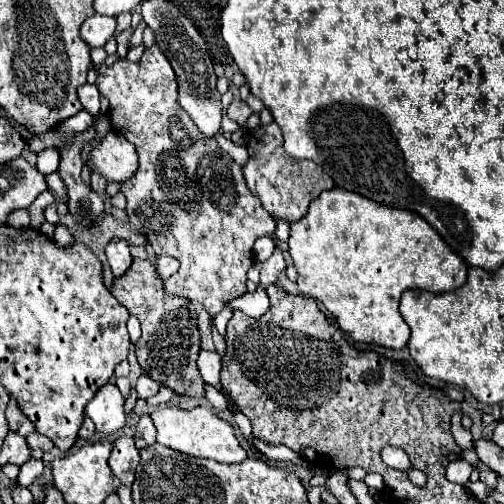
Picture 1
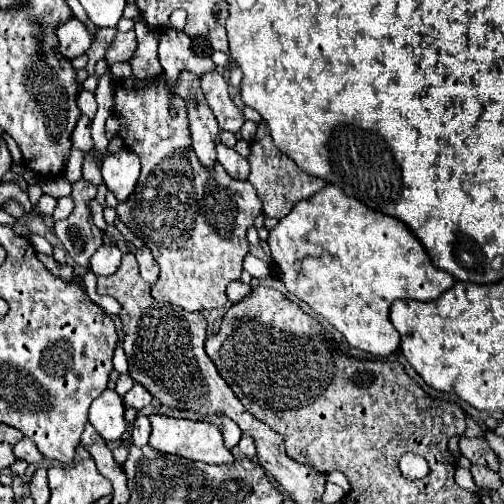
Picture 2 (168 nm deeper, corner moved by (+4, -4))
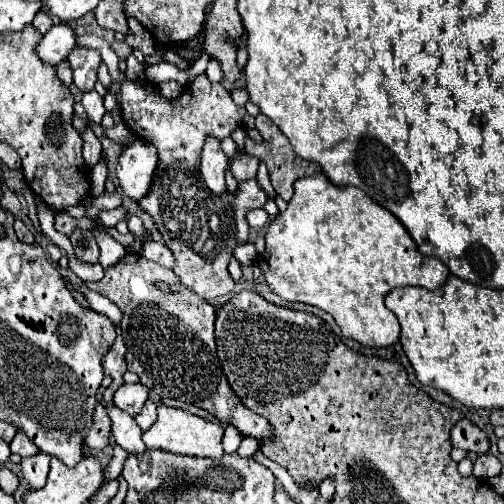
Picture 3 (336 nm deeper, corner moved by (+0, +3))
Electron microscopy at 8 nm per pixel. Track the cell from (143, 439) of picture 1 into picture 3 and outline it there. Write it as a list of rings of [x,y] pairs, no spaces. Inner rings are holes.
[[[147,400],[143,410],[135,416],[135,420],[137,420],[137,424],[141,426],[143,432],[149,430],[155,424],[155,420],[157,420],[157,404],[153,400]]]

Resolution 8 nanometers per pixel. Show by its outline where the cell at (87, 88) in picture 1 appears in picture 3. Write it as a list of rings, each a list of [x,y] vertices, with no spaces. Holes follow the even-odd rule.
[[[89,90],[83,94],[83,108],[95,124],[101,124],[101,118],[105,114],[105,106],[103,106],[103,98],[95,90]]]

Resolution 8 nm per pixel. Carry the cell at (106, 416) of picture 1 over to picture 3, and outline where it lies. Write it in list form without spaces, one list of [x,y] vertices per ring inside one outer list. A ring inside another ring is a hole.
[[[101,400],[101,404],[103,404],[103,408],[105,408],[105,412],[107,412],[109,420],[111,420],[111,434],[115,438],[115,442],[121,448],[125,448],[129,454],[137,454],[137,456],[143,454],[147,450],[147,446],[141,440],[141,434],[143,432],[137,426],[135,418],[131,414],[123,412],[121,408],[117,408],[113,402],[111,404],[105,404]]]

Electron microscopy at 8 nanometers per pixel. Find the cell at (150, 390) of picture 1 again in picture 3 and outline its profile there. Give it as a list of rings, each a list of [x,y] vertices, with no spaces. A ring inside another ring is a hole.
[[[137,382],[137,384],[121,384],[119,390],[113,396],[113,402],[121,410],[125,410],[131,416],[135,416],[143,408],[147,396],[149,396],[149,388],[143,386],[141,382]]]

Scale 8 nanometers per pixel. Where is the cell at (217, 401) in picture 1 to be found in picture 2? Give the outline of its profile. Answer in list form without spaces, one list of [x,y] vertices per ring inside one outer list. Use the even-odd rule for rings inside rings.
[[[219,415],[219,419],[221,419],[221,423],[223,423],[221,433],[223,433],[223,437],[225,437],[225,445],[227,445],[229,451],[233,451],[233,449],[237,447],[239,439],[241,439],[241,429],[239,429],[231,419],[227,419],[225,415]]]

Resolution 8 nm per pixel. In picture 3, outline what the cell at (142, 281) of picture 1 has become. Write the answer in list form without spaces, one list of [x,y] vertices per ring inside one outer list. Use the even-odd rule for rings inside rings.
[[[129,252],[115,266],[105,270],[103,280],[87,282],[87,288],[101,294],[101,296],[107,296],[109,300],[113,300],[121,308],[121,312],[123,312],[121,330],[123,330],[123,340],[127,346],[127,354],[125,354],[127,370],[135,372],[139,376],[139,380],[149,390],[153,390],[161,398],[175,398],[175,400],[181,400],[187,404],[195,404],[195,406],[207,410],[209,414],[213,414],[215,418],[219,418],[221,422],[237,426],[239,432],[245,436],[255,436],[257,440],[273,440],[275,438],[273,426],[263,416],[259,416],[259,414],[251,412],[247,406],[243,406],[243,402],[231,390],[231,386],[221,370],[221,364],[215,354],[215,336],[213,336],[215,310],[213,310],[213,306],[205,300],[199,300],[195,294],[185,292],[185,288],[179,284],[173,270],[163,268],[155,262],[149,262],[141,254]],[[157,281],[166,283],[171,288],[169,296],[155,288]]]

